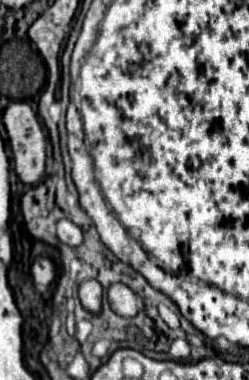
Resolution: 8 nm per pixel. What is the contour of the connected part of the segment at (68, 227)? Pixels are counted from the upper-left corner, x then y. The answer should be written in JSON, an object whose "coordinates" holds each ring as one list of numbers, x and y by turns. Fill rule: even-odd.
{"coordinates":[[63,218,57,222,57,238,69,246,79,246,83,242,83,232,77,224]]}

